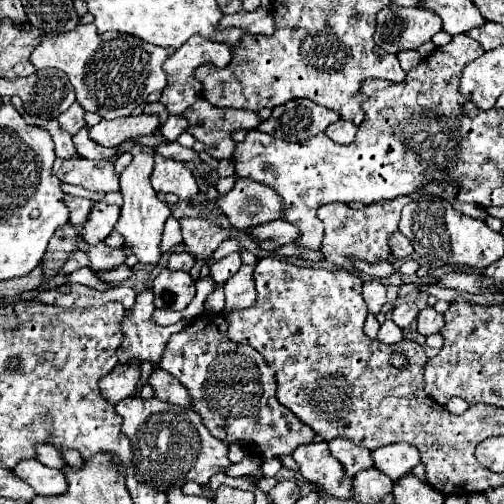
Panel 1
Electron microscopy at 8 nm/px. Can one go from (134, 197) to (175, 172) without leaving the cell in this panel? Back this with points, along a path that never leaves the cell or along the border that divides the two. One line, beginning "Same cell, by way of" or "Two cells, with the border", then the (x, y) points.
Two cells, with the border (156, 154), (154, 158), (154, 169), (150, 178), (150, 182), (153, 186), (153, 189), (155, 189), (155, 191), (159, 195), (161, 195)

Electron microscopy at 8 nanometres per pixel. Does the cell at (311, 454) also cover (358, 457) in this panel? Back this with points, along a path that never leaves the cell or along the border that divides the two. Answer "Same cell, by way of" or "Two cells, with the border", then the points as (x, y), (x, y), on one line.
Two cells, with the border (327, 442), (331, 455), (343, 464), (343, 467), (346, 469), (346, 474), (350, 474), (351, 477), (354, 477)

